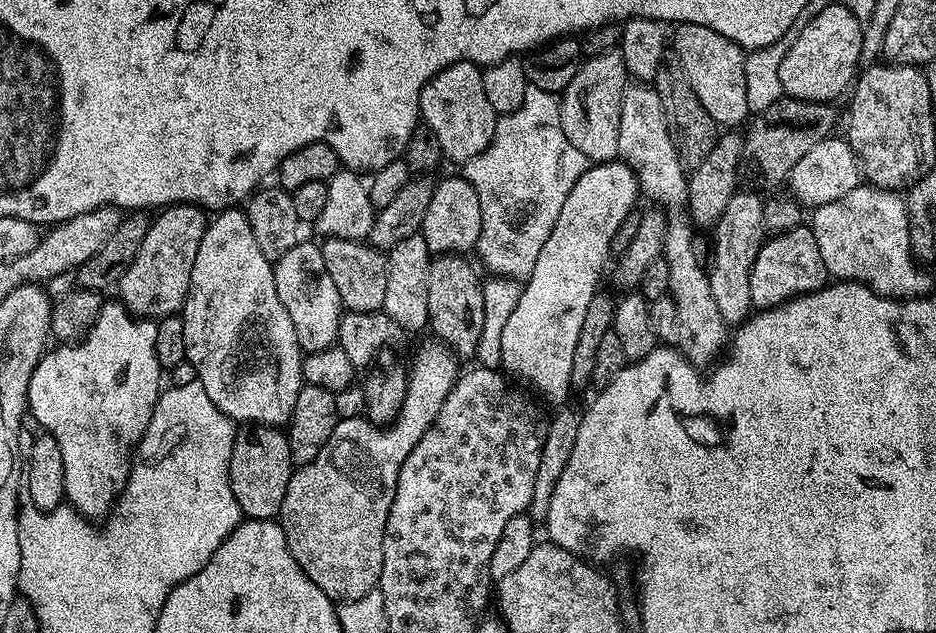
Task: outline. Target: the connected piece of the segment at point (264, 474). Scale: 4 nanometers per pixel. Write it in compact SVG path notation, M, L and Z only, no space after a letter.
M246 424L237 431L234 450L230 454L230 490L234 490L234 498L247 519L279 517L282 498L286 498L286 486L290 486L293 471L290 442L280 428L271 428L269 424Z

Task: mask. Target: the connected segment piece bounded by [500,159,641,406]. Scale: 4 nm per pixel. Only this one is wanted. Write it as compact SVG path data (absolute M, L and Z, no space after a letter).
M619 159L593 163L574 182L574 190L570 190L550 238L542 245L534 270L523 281L518 306L514 306L502 330L500 362L505 373L516 375L525 389L533 388L528 390L545 405L563 405L568 392L573 391L570 366L574 366L574 346L578 346L586 306L601 287L604 263L613 255L612 239L623 220L634 212L636 196L640 195L636 175L627 164Z

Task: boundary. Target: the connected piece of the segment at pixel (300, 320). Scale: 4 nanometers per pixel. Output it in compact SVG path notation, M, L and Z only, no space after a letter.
M304 238L299 244L290 246L290 250L275 261L274 286L278 286L278 298L282 298L282 306L286 306L290 322L294 322L294 334L298 334L298 342L305 353L326 350L336 344L342 305L326 270L319 243L311 244Z

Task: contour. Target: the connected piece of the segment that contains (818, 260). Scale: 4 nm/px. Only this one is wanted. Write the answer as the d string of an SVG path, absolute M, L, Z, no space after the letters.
M811 227L791 228L777 236L769 235L754 258L754 270L750 270L750 298L753 309L776 308L796 296L816 292L829 283L830 277L814 242Z

